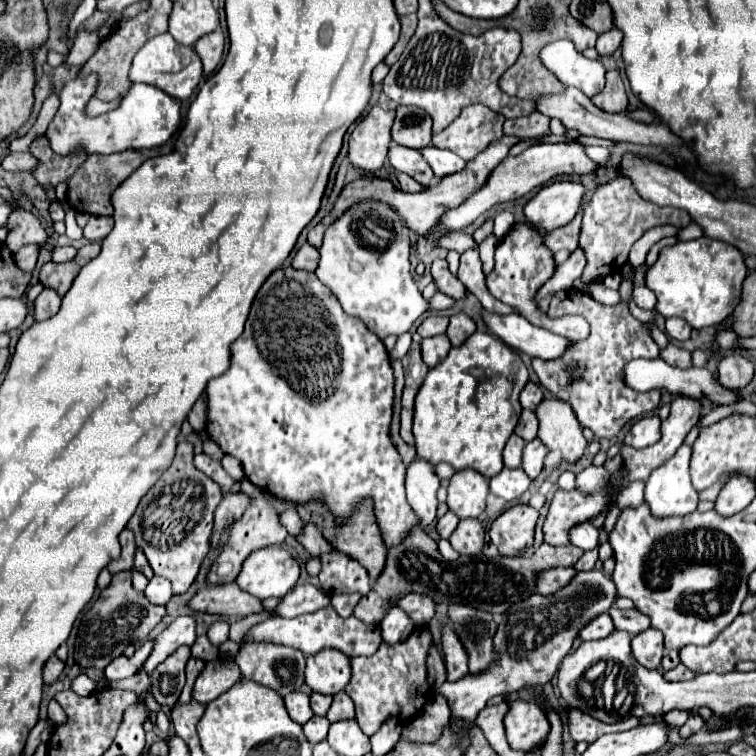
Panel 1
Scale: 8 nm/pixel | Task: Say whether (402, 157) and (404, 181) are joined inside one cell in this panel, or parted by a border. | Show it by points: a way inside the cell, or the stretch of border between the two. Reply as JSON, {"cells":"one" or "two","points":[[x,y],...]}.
{"cells":"two","points":[[396,173],[408,174],[409,176],[411,176],[411,178],[413,178],[413,180],[417,181],[424,187],[427,187]]}

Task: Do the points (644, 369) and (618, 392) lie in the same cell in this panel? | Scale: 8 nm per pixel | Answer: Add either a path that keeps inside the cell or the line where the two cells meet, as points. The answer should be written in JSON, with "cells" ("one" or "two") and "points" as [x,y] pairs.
{"cells":"two","points":[[660,357],[657,359],[636,359],[629,362],[625,366],[624,381],[626,385],[639,392],[646,392],[655,388],[663,391]]}

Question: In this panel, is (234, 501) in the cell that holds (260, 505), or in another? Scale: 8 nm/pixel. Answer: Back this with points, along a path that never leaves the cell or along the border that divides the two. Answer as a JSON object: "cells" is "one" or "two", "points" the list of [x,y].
{"cells":"two","points":[[227,535],[231,526],[245,513],[250,502],[249,498],[238,489]]}

